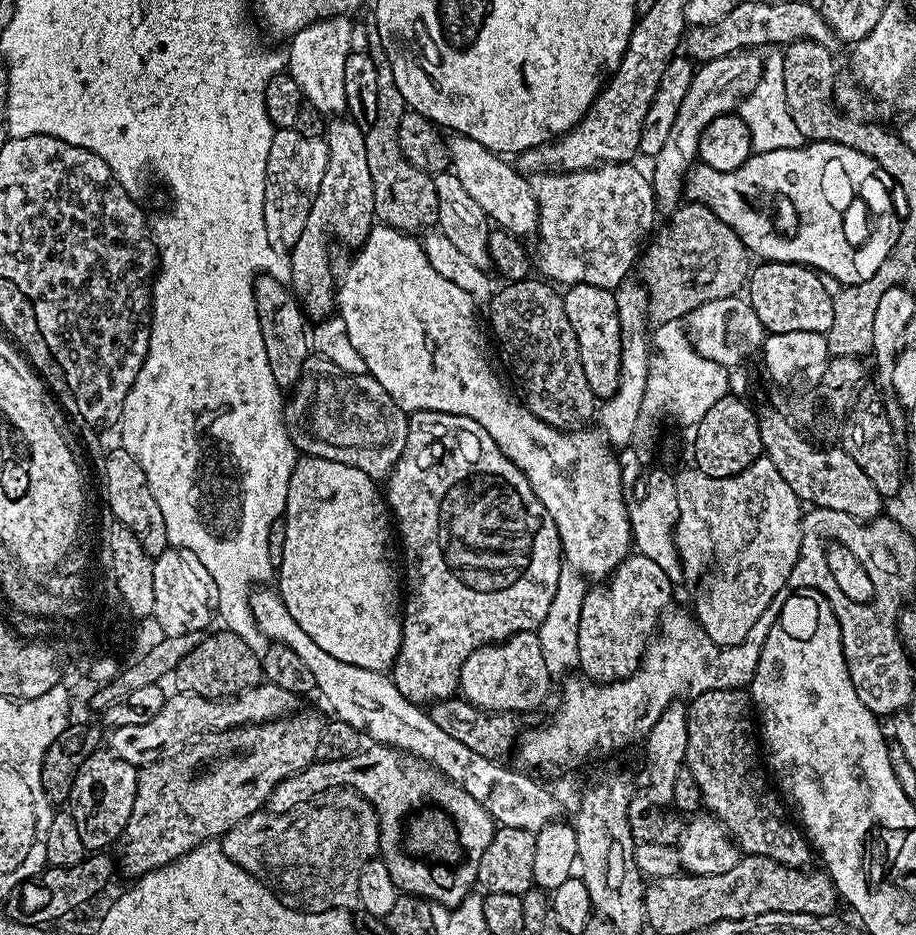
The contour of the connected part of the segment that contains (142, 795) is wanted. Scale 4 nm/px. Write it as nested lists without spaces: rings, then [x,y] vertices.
[[[300,710],[283,720],[273,720],[263,725],[262,730],[245,726],[228,728],[224,732],[206,732],[163,760],[143,765],[136,777],[134,810],[124,827],[124,853],[120,860],[118,856],[119,867],[121,864],[125,874],[131,878],[139,878],[147,872],[153,872],[155,868],[174,863],[199,844],[223,837],[235,824],[261,811],[278,782],[313,764],[320,732],[321,725],[316,724],[315,714]]]

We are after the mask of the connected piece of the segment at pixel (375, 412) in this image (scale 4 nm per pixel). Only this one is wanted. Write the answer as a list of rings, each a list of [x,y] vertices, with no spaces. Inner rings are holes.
[[[312,354],[292,394],[282,419],[293,449],[305,456],[354,466],[377,482],[392,471],[406,446],[409,413],[392,401],[373,376],[344,373],[334,362]]]

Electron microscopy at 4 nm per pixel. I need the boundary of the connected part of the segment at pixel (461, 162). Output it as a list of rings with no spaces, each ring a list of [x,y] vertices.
[[[452,134],[447,137],[450,171],[462,182],[463,189],[478,202],[493,225],[514,236],[527,238],[537,231],[540,211],[532,193],[532,185],[503,155],[491,152],[477,140]]]

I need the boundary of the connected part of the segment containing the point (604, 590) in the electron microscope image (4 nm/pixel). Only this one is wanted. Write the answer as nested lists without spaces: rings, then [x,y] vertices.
[[[639,554],[628,555],[613,570],[607,580],[589,587],[582,602],[582,614],[578,618],[578,665],[579,671],[587,679],[602,684],[610,684],[614,680],[625,680],[644,659],[644,651],[660,623],[661,616],[669,611],[674,583],[666,576],[666,572],[653,561]]]

